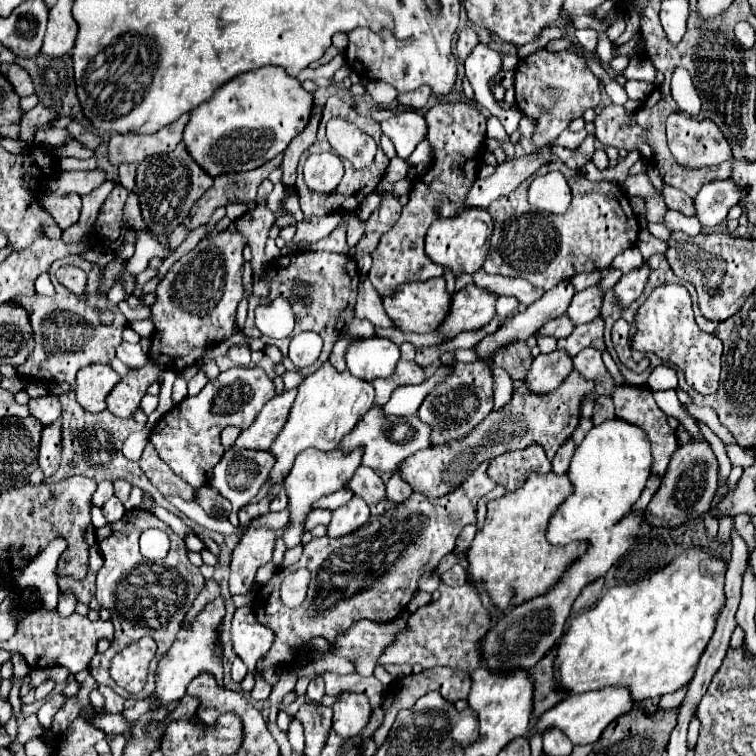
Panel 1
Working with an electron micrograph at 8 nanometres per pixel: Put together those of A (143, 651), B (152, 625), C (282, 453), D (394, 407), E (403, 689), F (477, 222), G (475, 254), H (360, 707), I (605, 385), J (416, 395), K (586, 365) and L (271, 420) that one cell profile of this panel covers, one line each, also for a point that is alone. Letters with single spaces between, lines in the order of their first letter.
A
B
C
D J
E
F G
H
I K
L

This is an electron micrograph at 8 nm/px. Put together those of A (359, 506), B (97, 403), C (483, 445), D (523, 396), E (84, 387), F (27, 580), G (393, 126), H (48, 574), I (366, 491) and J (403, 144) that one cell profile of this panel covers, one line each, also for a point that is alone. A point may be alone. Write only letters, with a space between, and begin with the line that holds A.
A
B E
C D
F H
G J
I

